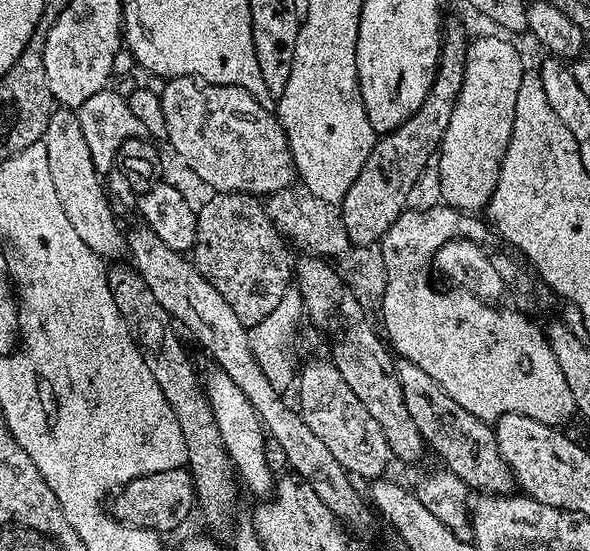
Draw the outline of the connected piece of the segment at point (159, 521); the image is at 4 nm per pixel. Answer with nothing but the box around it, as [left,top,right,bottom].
[112,466,197,533]

